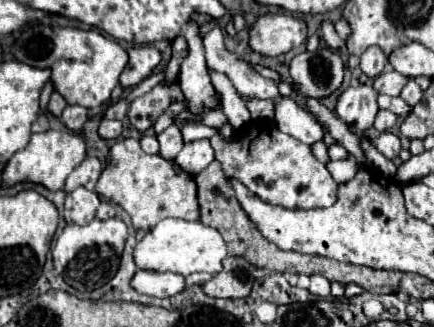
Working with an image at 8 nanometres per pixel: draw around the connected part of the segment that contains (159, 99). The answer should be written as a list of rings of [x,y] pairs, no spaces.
[[[178,78],[172,84],[160,82],[148,94],[136,98],[130,104],[130,110],[128,110],[130,124],[136,130],[146,132],[148,128],[154,126],[154,122],[158,120],[158,116],[170,108],[172,102],[184,102],[182,88],[178,88]]]

